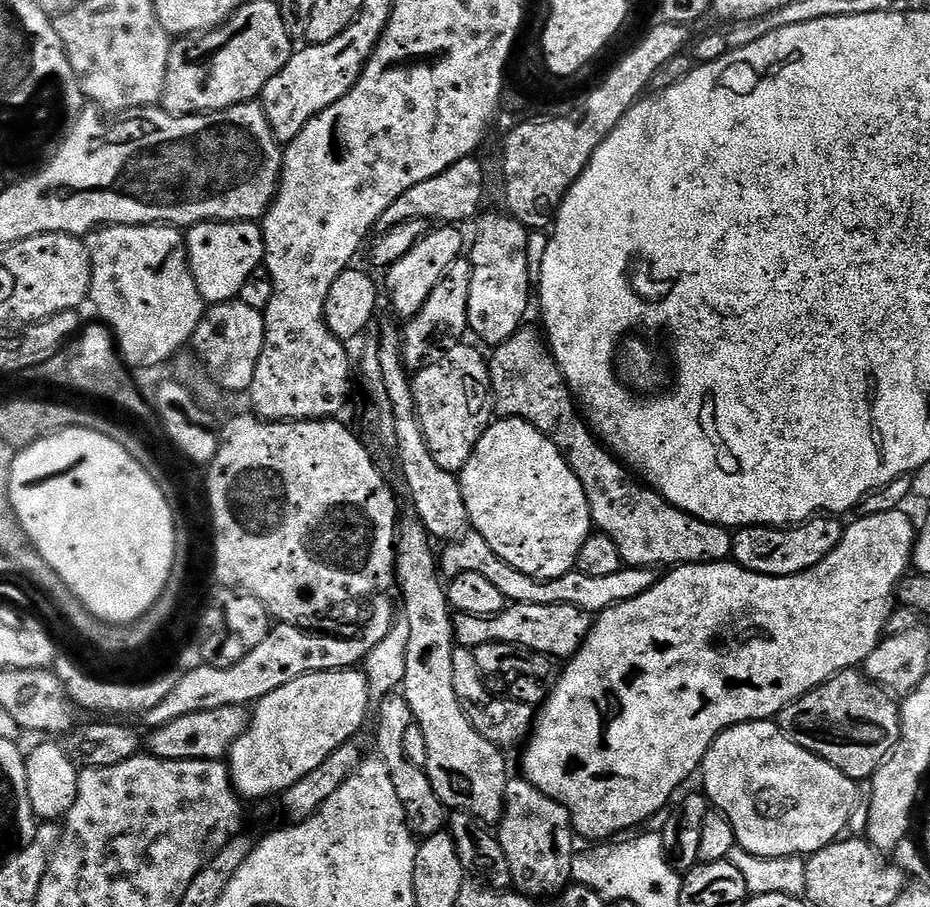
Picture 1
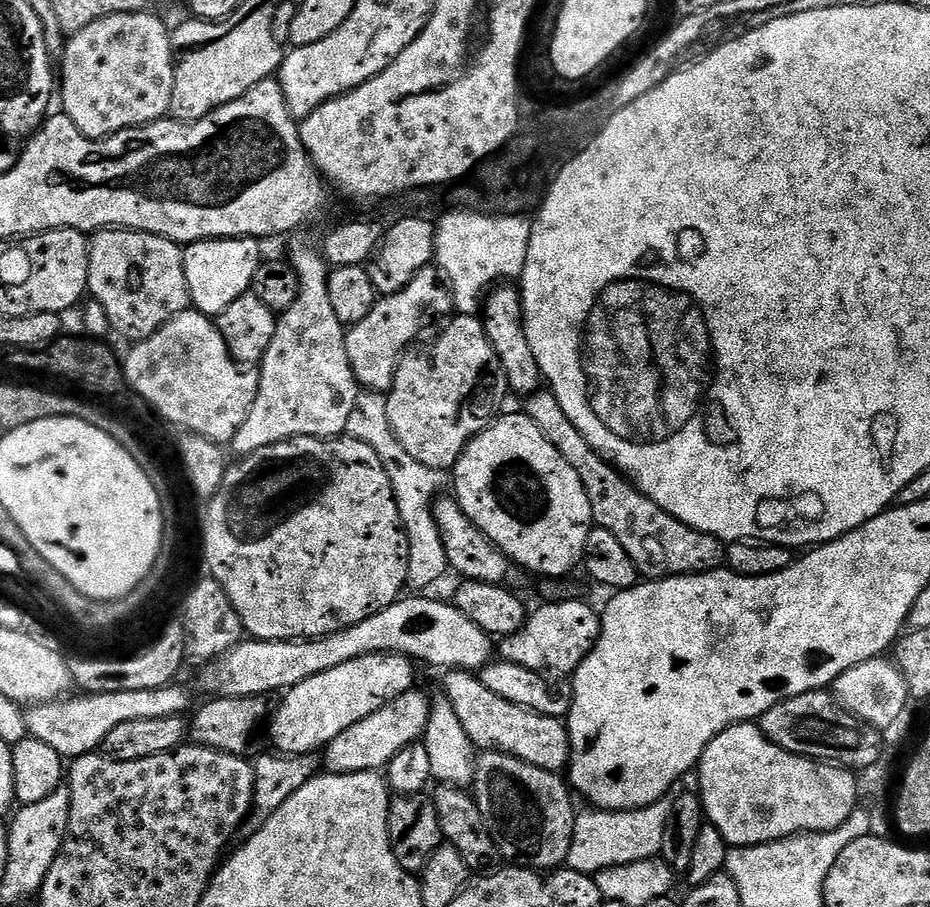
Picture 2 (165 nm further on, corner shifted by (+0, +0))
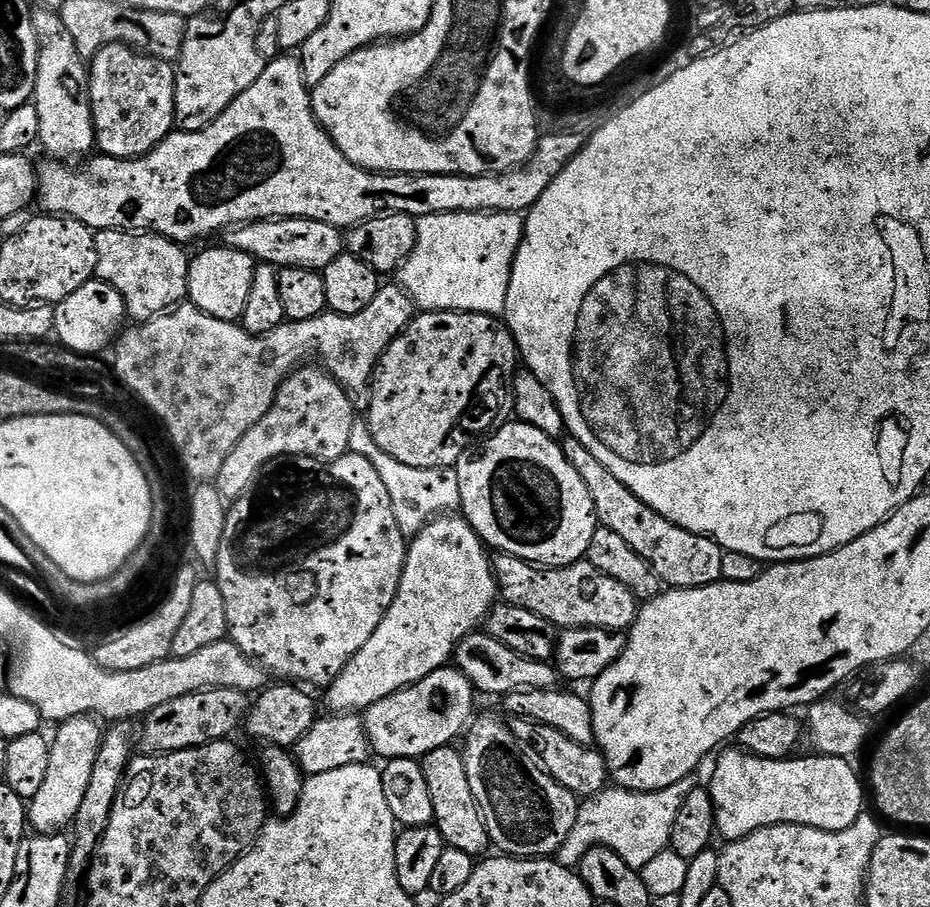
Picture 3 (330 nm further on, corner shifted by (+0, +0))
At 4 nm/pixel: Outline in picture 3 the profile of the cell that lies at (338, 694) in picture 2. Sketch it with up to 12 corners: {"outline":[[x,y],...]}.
{"outline":[[463,515],[411,537],[398,594],[327,685],[363,714],[455,657],[498,600]]}

